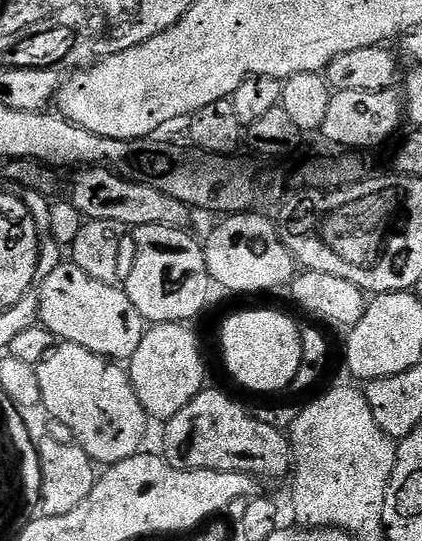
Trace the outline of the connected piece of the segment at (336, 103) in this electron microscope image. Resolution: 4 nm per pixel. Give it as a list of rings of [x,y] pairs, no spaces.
[[[345,90],[335,92],[329,102],[329,111],[325,114],[325,122],[321,129],[324,136],[331,144],[340,144],[343,150],[364,150],[363,148],[375,148],[383,144],[399,128],[399,123],[405,120],[405,104],[398,91],[388,90],[386,92],[366,92],[365,90]]]

